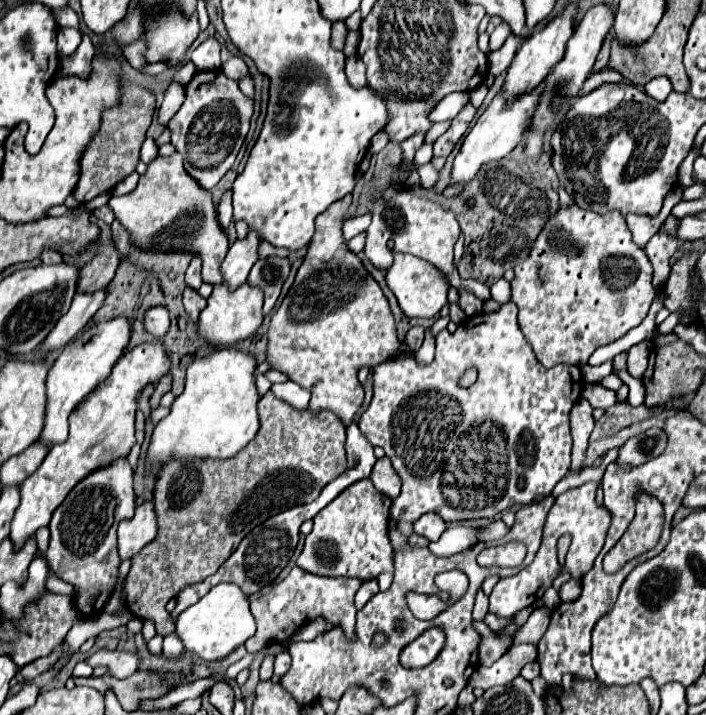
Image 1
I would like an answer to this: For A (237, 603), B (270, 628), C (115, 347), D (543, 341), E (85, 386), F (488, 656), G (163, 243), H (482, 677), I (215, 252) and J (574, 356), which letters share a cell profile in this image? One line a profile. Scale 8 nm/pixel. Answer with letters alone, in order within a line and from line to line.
A
B
C E
D J
F
G I
H

